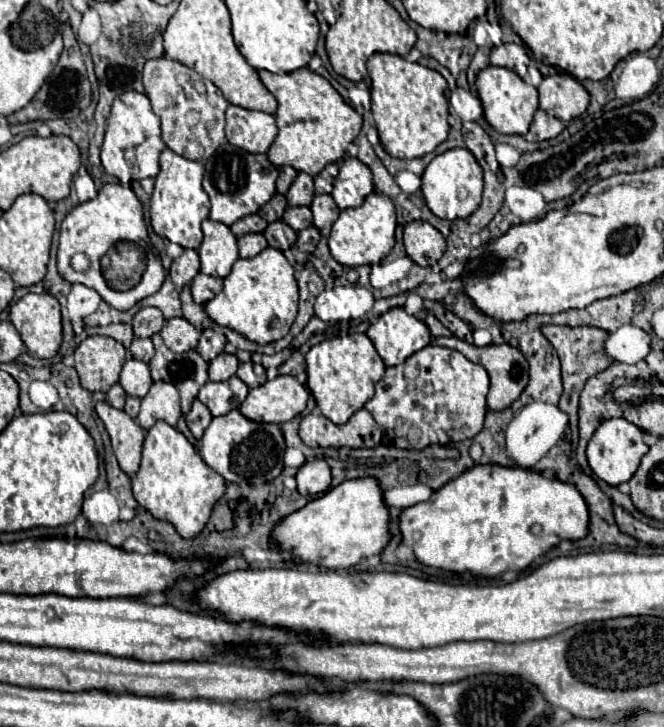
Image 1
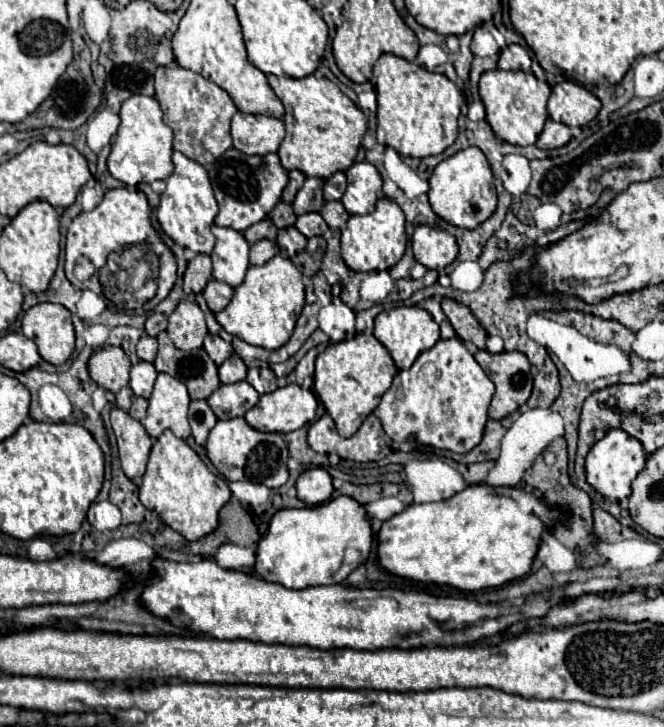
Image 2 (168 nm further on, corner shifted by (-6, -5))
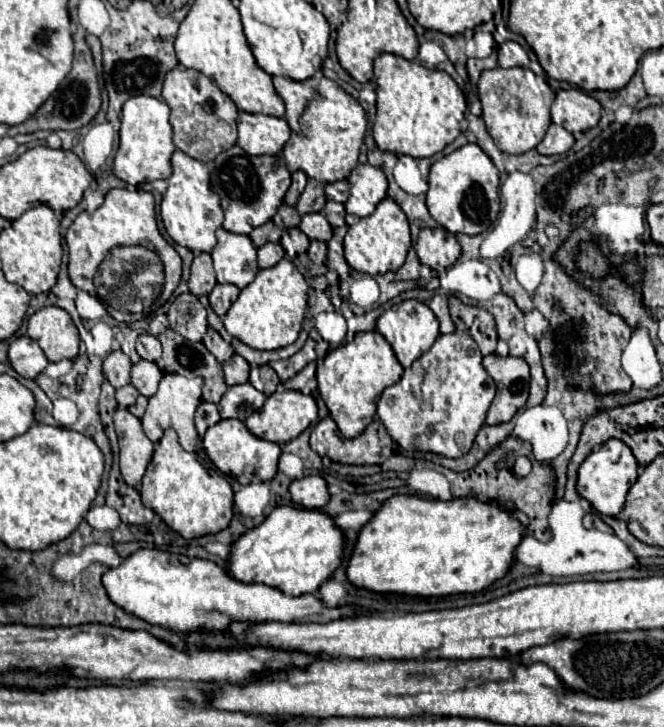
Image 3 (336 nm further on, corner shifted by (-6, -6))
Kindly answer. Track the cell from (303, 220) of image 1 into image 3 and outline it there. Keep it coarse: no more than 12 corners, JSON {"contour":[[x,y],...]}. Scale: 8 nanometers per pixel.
{"contour":[[322,213],[302,217],[300,229],[318,241],[332,239],[332,227]]}

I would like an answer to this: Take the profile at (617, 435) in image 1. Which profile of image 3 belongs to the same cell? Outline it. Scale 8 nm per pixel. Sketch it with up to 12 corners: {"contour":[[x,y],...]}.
{"contour":[[618,439],[590,453],[576,491],[598,513],[618,517],[638,477]]}

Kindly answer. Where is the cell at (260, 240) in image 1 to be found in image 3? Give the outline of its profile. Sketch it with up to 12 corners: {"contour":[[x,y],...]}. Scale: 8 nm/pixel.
{"contour":[[266,243],[258,249],[260,269],[274,267],[284,259],[280,243]]}

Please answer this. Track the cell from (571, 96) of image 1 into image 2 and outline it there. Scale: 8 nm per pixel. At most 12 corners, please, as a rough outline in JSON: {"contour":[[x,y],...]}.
{"contour":[[572,80],[552,88],[548,114],[566,126],[596,118],[600,100]]}

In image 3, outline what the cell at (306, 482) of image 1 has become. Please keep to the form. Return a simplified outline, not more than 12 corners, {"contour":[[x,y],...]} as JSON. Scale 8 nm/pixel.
{"contour":[[320,475],[290,483],[292,501],[322,509],[330,495]]}

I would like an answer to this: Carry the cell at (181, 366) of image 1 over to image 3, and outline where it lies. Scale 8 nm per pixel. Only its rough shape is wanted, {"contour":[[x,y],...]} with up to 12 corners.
{"contour":[[164,331],[162,373],[206,377],[204,401],[226,393],[222,365],[204,347]]}

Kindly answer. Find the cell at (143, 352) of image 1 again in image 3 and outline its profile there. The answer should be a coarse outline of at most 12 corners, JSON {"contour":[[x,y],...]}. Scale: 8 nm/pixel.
{"contour":[[142,333],[136,351],[146,361],[158,361],[162,345],[158,337]]}

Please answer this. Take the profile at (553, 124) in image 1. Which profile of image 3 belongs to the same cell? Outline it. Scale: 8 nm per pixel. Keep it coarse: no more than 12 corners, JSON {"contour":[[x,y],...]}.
{"contour":[[552,123],[536,147],[542,155],[566,153],[574,145],[572,133]]}

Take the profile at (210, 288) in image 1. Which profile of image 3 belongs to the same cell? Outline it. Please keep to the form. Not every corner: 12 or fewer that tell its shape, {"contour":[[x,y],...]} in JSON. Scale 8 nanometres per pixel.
{"contour":[[216,285],[210,305],[218,317],[238,299],[234,285]]}

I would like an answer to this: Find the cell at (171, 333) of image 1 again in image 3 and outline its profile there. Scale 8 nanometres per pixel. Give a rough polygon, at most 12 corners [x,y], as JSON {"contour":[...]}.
{"contour":[[182,293],[168,311],[170,329],[190,341],[206,335],[206,309]]}

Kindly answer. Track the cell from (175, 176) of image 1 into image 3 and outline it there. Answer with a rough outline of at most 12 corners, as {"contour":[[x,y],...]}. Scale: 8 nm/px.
{"contour":[[174,151],[160,213],[182,247],[210,253],[222,207],[208,167]]}

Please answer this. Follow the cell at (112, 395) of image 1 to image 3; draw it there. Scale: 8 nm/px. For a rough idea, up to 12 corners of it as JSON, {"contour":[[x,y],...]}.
{"contour":[[134,385],[116,391],[118,407],[130,407],[138,399]]}

